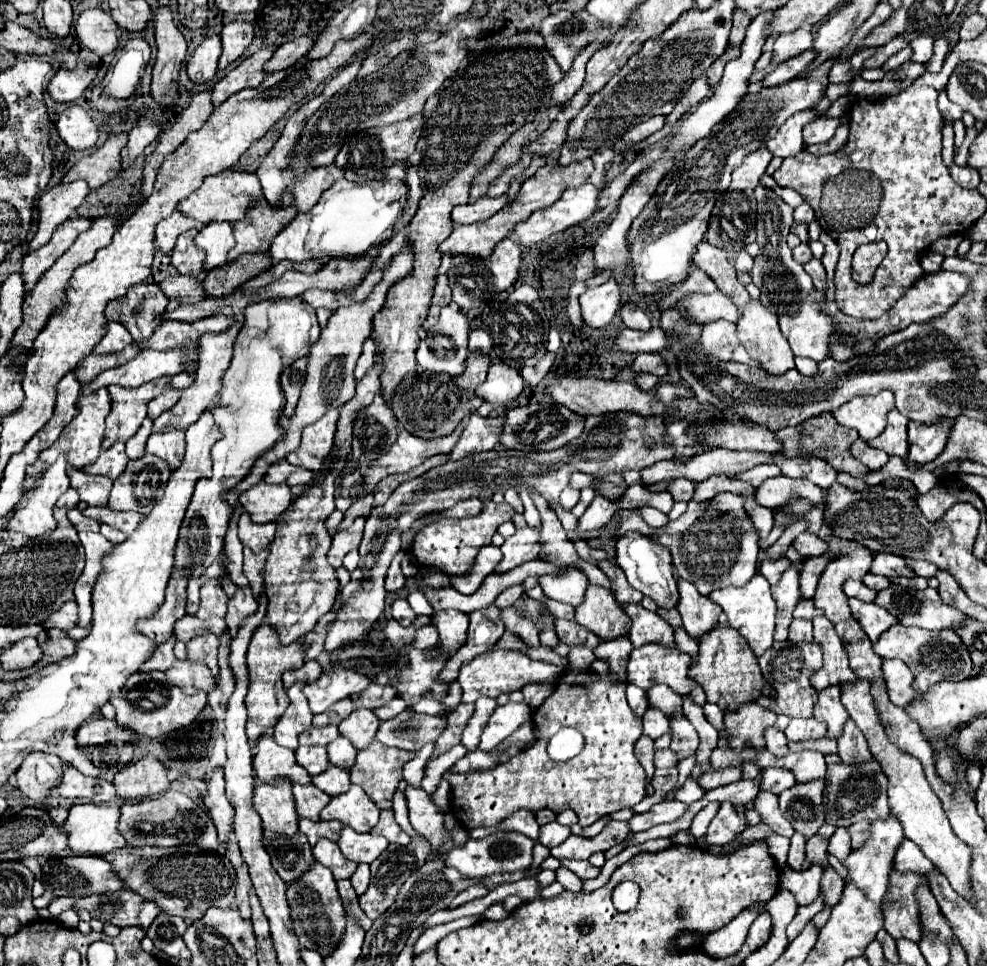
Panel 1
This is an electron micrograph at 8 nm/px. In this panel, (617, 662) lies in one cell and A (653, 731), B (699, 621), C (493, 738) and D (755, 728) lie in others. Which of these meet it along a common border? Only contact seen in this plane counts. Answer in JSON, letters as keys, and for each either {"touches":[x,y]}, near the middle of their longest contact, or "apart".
{"A":"apart","B":"apart","C":"apart","D":"apart"}

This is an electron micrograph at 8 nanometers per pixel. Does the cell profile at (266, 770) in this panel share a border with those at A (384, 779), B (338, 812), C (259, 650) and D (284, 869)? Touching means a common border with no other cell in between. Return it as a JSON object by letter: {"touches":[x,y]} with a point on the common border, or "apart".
{"A":"apart","B":"apart","C":{"touches":[260,736]},"D":{"touches":[275,779]}}

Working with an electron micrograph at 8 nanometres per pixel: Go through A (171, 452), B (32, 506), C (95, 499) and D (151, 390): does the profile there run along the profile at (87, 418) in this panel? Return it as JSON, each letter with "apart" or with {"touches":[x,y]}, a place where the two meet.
{"A":"apart","B":{"touches":[58,456]},"C":{"touches":[75,467]},"D":{"touches":[106,416]}}

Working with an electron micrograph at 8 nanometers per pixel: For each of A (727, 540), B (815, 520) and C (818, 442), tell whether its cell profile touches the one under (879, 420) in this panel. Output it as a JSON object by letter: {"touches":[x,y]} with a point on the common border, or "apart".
{"A":"apart","B":"apart","C":{"touches":[845,425]}}

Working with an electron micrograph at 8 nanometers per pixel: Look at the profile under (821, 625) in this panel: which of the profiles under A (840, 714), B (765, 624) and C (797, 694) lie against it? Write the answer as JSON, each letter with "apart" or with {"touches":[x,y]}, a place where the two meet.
{"A":{"touches":[828,686]},"B":"apart","C":{"touches":[819,667]}}

